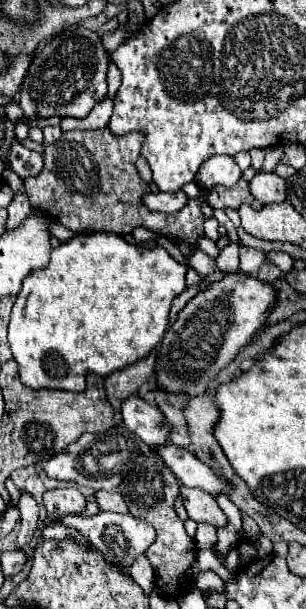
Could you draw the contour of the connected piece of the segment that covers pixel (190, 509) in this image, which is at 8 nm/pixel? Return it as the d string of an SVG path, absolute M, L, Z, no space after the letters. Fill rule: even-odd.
M186 486L180 488L180 494L184 496L184 508L188 516L194 522L206 522L216 528L226 526L226 516L212 494L206 494L204 490L198 488L186 488Z

